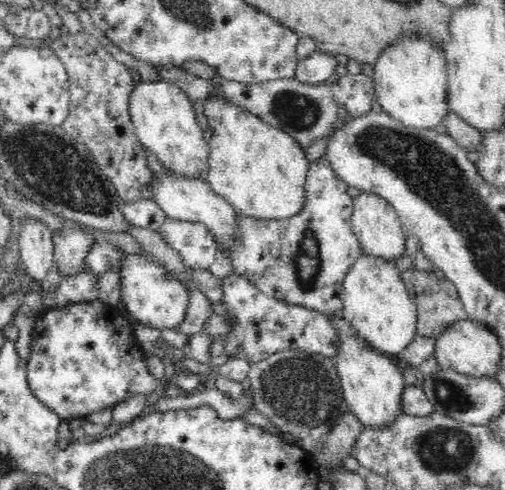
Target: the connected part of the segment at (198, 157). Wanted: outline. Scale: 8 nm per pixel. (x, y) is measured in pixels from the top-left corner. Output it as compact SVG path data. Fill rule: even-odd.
M138 80L130 100L130 117L132 117L137 136L142 145L173 175L190 179L203 179L208 176L210 168L210 142L206 140L204 129L198 122L196 110L178 86L164 82L144 82Z

